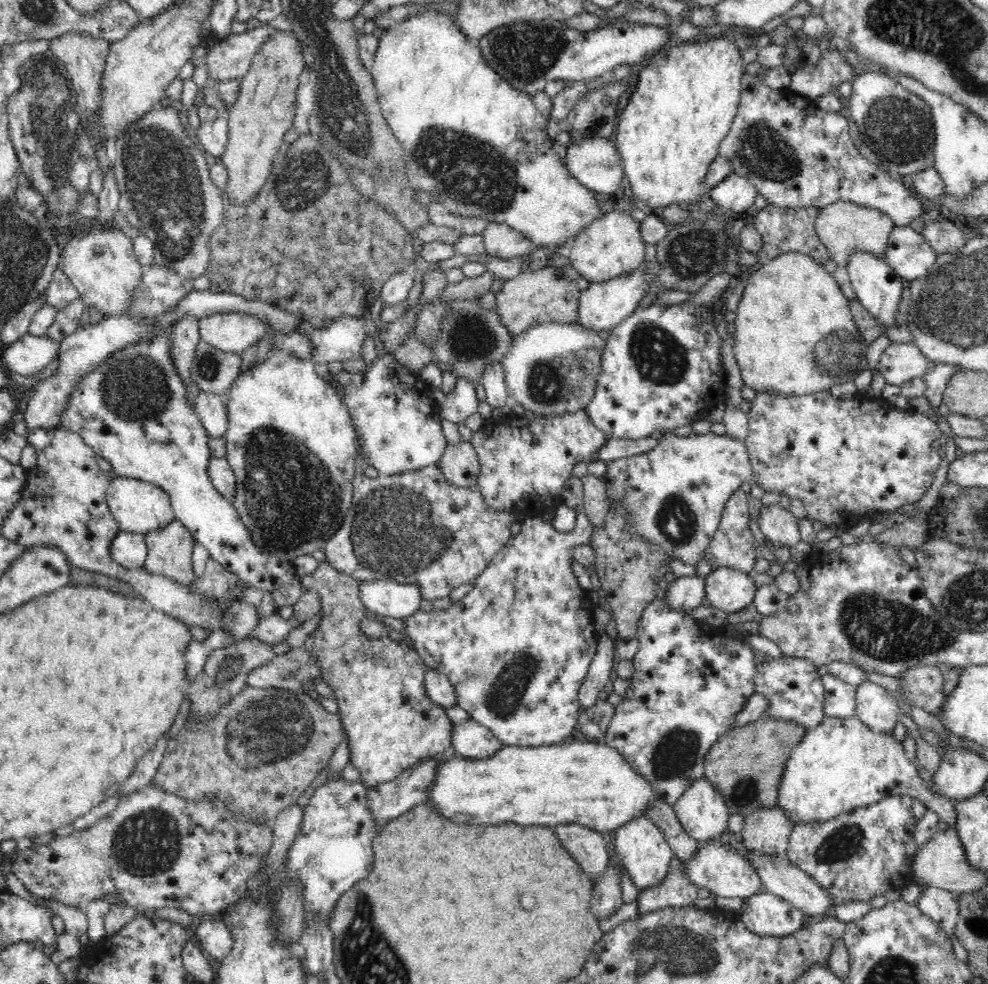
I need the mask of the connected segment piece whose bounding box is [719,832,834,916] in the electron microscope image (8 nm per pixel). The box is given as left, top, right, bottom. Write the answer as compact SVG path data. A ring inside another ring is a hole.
M724 832L719 836L722 843L726 843L732 846L732 849L740 852L744 859L746 859L756 872L759 874L761 881L763 882L763 891L770 894L774 894L784 899L788 904L795 906L798 910L802 910L809 916L818 916L818 914L824 914L826 910L832 913L834 907L834 901L832 901L832 895L822 888L819 882L816 882L814 878L806 874L803 870L800 870L795 864L792 864L786 857L783 856L763 856L759 852L751 852L751 850L745 850L741 834L729 834Z

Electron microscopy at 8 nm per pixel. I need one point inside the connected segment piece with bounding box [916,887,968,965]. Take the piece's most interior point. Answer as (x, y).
(941, 906)

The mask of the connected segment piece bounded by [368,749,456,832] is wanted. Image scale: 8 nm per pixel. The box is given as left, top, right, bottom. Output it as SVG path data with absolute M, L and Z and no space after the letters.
M451 749L437 755L435 758L429 759L428 761L414 766L414 768L408 768L404 770L404 773L400 774L398 778L394 778L390 782L379 784L368 790L368 807L370 807L370 813L374 815L376 819L376 829L380 832L383 826L386 826L388 822L398 818L401 814L408 812L415 805L422 805L427 802L430 791L434 786L436 775L438 770L442 766L443 762L456 756L456 752Z

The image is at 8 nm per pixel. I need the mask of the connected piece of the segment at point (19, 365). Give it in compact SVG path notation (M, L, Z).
M29 332L21 336L3 351L6 370L34 378L59 355L61 343L50 337L34 336Z

